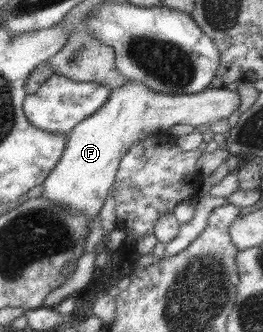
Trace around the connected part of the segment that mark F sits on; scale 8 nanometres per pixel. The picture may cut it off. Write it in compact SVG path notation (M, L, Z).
M126 82L120 87L112 89L112 94L98 110L90 116L75 124L66 135L66 144L58 162L42 181L42 192L40 197L53 203L64 205L67 210L80 211L88 220L88 232L90 222L98 214L102 206L108 188L113 186L120 159L129 151L132 146L141 140L156 134L158 131L166 131L174 124L186 124L186 126L198 126L211 123L221 118L228 119L229 114L240 104L238 92L230 92L226 88L206 88L199 94L183 94L172 96L166 92L154 92L146 88L142 82Z

